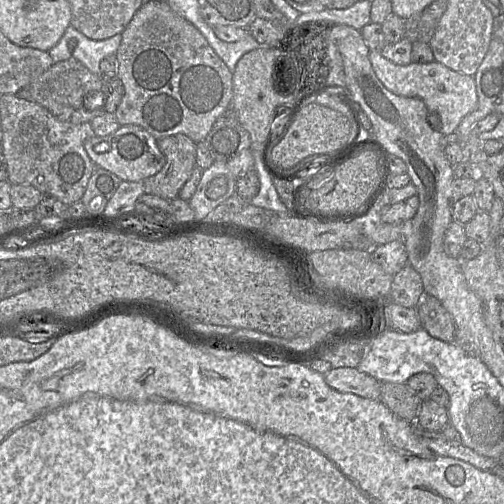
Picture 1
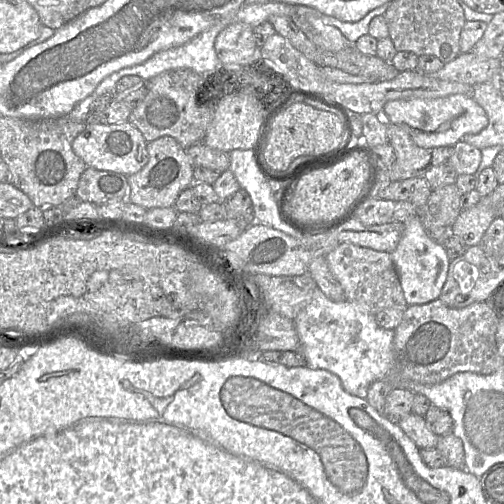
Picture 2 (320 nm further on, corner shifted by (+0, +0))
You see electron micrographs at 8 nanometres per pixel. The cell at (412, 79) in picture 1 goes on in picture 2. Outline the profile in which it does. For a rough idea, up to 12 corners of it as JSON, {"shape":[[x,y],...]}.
{"shape":[[465,94],[388,101],[382,118],[422,148],[488,124]]}

